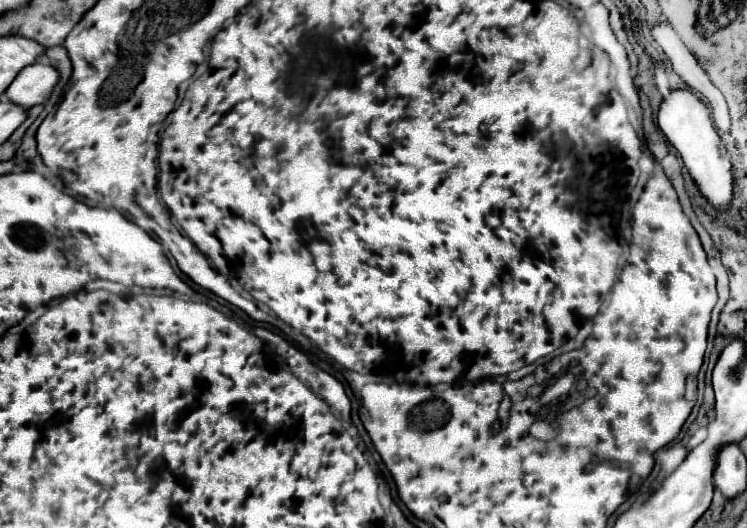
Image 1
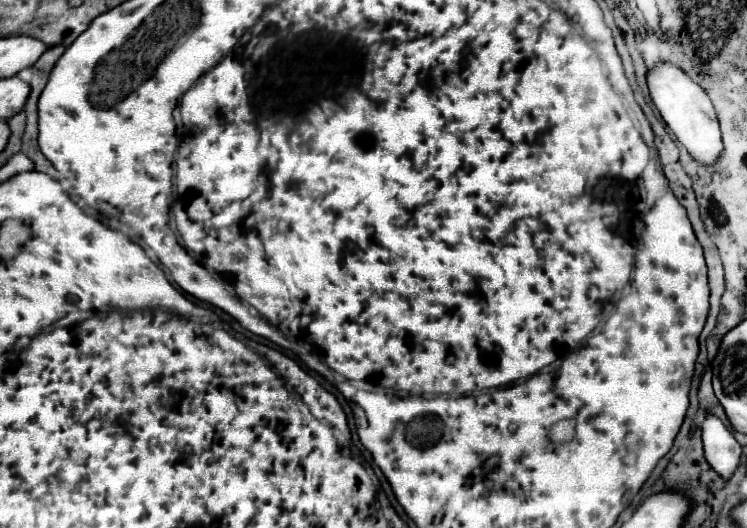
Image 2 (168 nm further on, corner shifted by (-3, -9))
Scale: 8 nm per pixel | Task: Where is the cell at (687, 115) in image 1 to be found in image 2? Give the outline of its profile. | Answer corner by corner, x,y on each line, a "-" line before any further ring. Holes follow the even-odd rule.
662,64
650,70
648,88
650,88
650,98
658,108
662,120
666,122
668,130
678,138
678,142
688,150
688,154
704,166
716,164
720,152
724,150
724,144
718,128
718,118
708,94
674,64

